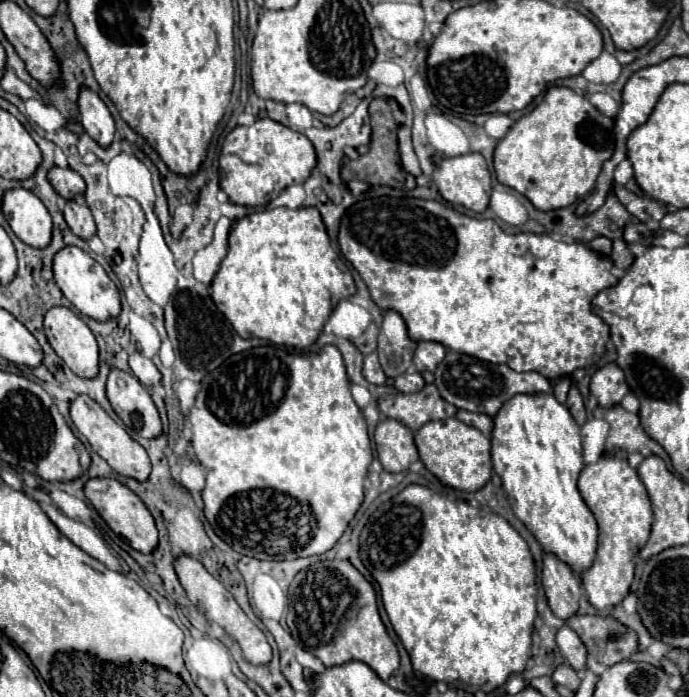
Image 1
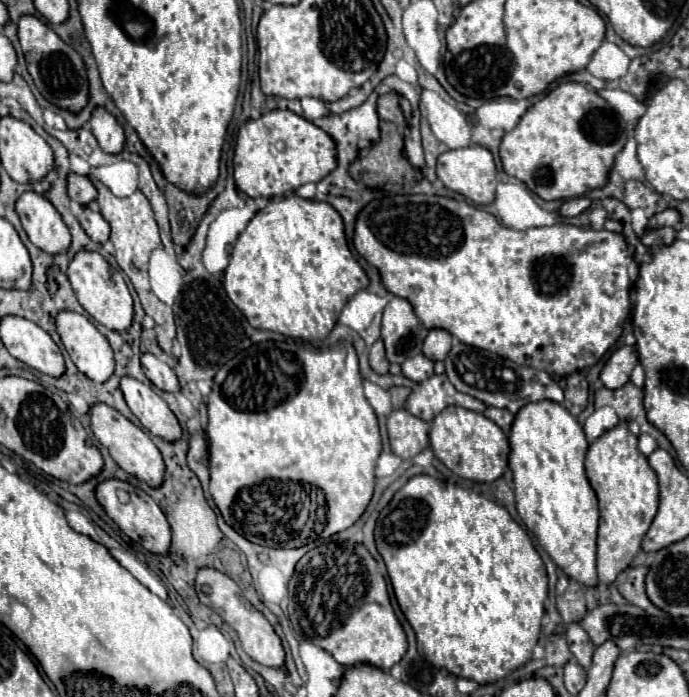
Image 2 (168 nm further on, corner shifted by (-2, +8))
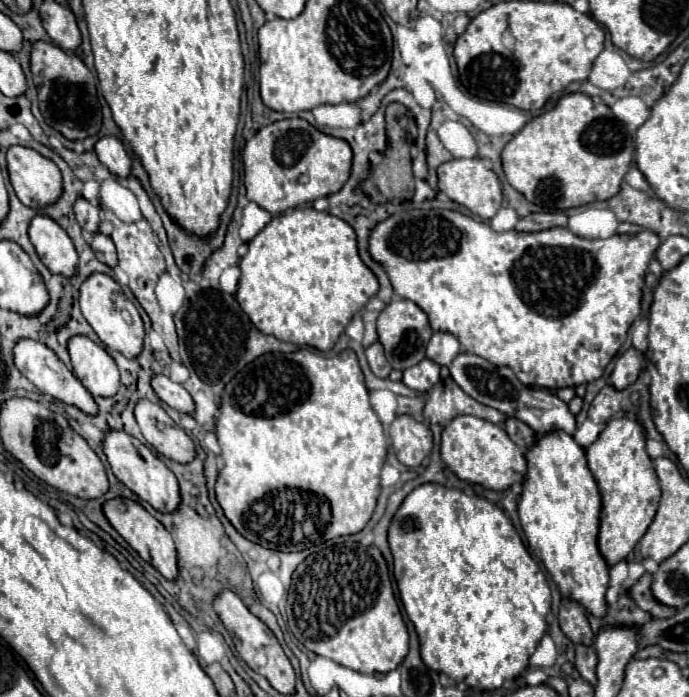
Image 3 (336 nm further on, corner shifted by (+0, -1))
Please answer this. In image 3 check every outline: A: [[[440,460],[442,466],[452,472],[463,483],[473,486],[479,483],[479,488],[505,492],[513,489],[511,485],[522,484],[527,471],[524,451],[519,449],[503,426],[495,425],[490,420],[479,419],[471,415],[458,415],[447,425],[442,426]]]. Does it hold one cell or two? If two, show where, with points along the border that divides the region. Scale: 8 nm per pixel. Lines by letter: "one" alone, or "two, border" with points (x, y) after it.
A: one

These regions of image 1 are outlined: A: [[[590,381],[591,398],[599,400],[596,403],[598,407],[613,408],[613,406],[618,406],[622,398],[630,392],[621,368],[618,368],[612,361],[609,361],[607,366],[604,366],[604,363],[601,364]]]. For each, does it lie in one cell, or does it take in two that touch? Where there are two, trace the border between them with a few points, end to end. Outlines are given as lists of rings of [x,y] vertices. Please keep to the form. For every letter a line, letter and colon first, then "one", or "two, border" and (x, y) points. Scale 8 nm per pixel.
A: one

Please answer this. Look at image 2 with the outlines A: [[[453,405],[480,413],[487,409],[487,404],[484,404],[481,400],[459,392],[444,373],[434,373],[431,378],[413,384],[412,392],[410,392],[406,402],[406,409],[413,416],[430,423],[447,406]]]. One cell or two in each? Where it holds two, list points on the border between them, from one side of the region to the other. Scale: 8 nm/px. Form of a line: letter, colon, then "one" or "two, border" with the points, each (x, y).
A: one

